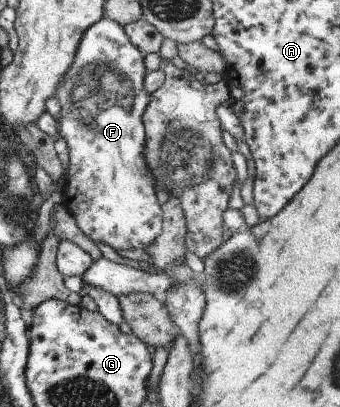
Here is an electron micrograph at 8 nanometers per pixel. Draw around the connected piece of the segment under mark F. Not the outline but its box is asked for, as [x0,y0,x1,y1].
[55,16,162,252]

